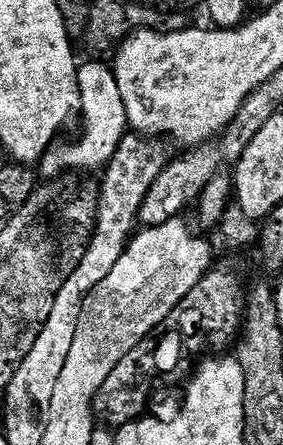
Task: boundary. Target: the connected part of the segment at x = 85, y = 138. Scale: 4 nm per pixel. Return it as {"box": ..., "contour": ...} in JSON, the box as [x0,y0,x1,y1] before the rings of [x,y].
{"box":[65,60,127,170],"contour":[[[89,60],[77,71],[79,80],[79,96],[81,97],[80,117],[85,117],[85,131],[81,139],[65,154],[65,162],[73,170],[93,170],[104,167],[111,159],[115,148],[119,148],[122,138],[127,133],[123,96],[119,96],[119,84],[115,80],[112,69],[105,66],[104,61]]]}

